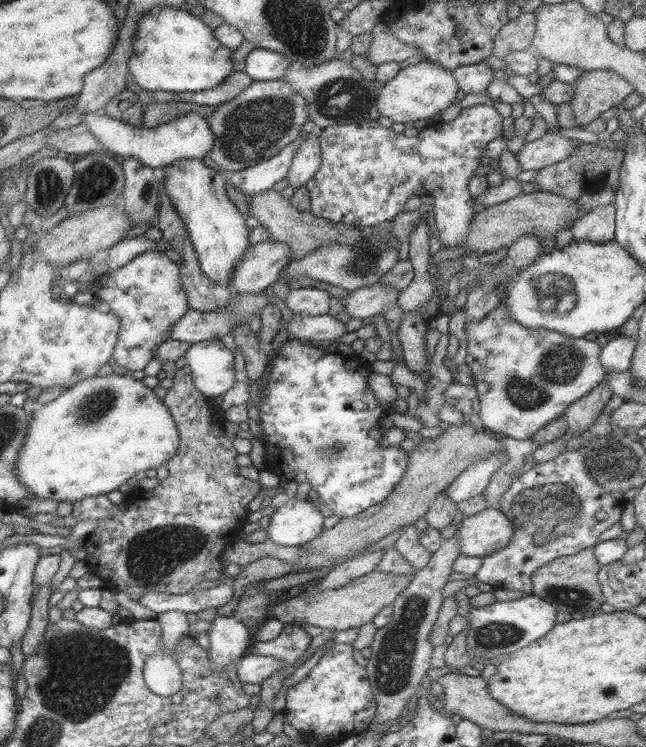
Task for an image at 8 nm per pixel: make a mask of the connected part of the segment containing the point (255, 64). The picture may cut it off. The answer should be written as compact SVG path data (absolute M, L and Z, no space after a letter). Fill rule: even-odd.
M255 47L246 57L243 72L254 81L282 80L290 61L282 55Z

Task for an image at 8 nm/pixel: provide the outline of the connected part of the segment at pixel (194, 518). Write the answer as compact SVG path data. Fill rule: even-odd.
M188 365L176 370L173 379L173 386L168 388L163 401L168 406L172 418L176 420L180 447L176 450L176 455L172 455L172 458L166 461L169 468L168 477L162 479L154 490L133 490L122 504L124 508L112 504L104 495L82 498L74 503L72 515L77 521L96 522L96 529L84 547L91 570L102 579L101 588L107 595L122 591L136 601L142 597L142 593L150 590L183 595L190 592L196 584L203 584L203 575L210 569L221 574L219 579L228 578L225 574L227 564L220 559L221 552L228 544L239 539L240 529L250 513L248 504L261 493L258 481L245 478L238 472L238 452L233 445L233 439L225 435L223 424L226 420L220 406L211 403L194 386L192 370Z

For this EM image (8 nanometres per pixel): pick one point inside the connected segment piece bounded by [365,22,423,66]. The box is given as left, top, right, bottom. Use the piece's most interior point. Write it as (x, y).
(385, 47)

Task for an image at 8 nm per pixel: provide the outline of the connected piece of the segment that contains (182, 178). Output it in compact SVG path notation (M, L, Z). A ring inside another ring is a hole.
M178 160L163 168L170 202L184 221L195 248L200 269L214 281L230 282L232 269L250 247L250 231L246 219L226 195L229 172L212 170L202 160Z

